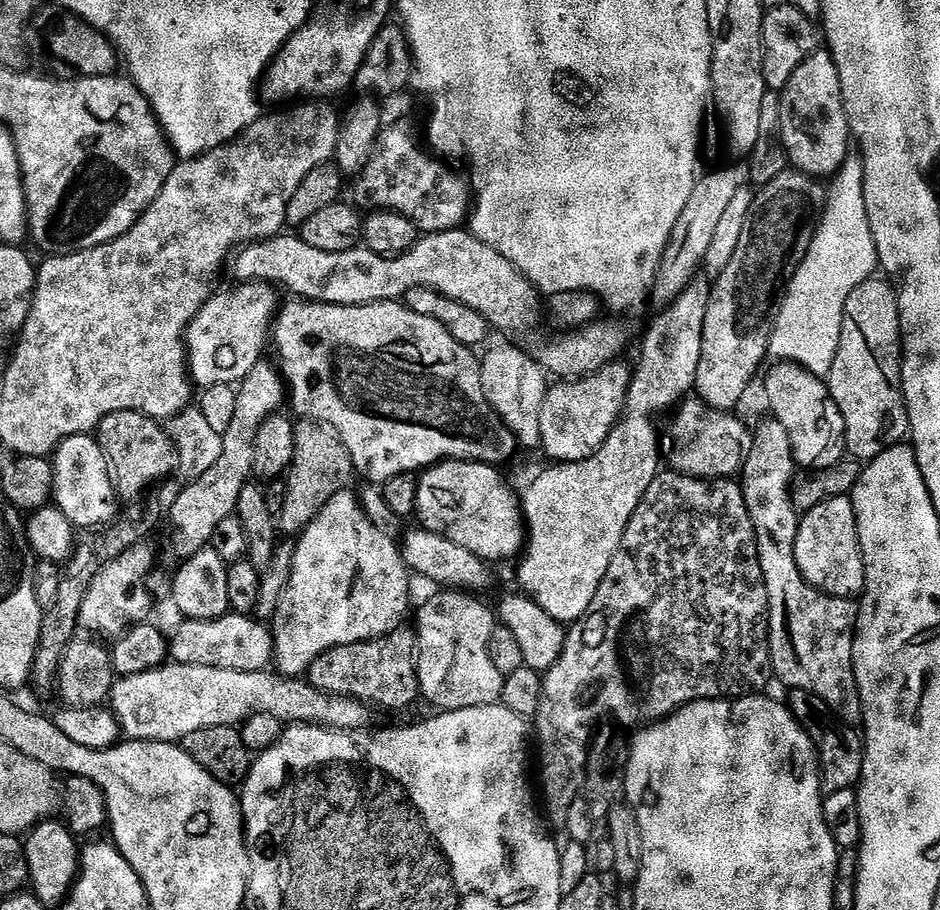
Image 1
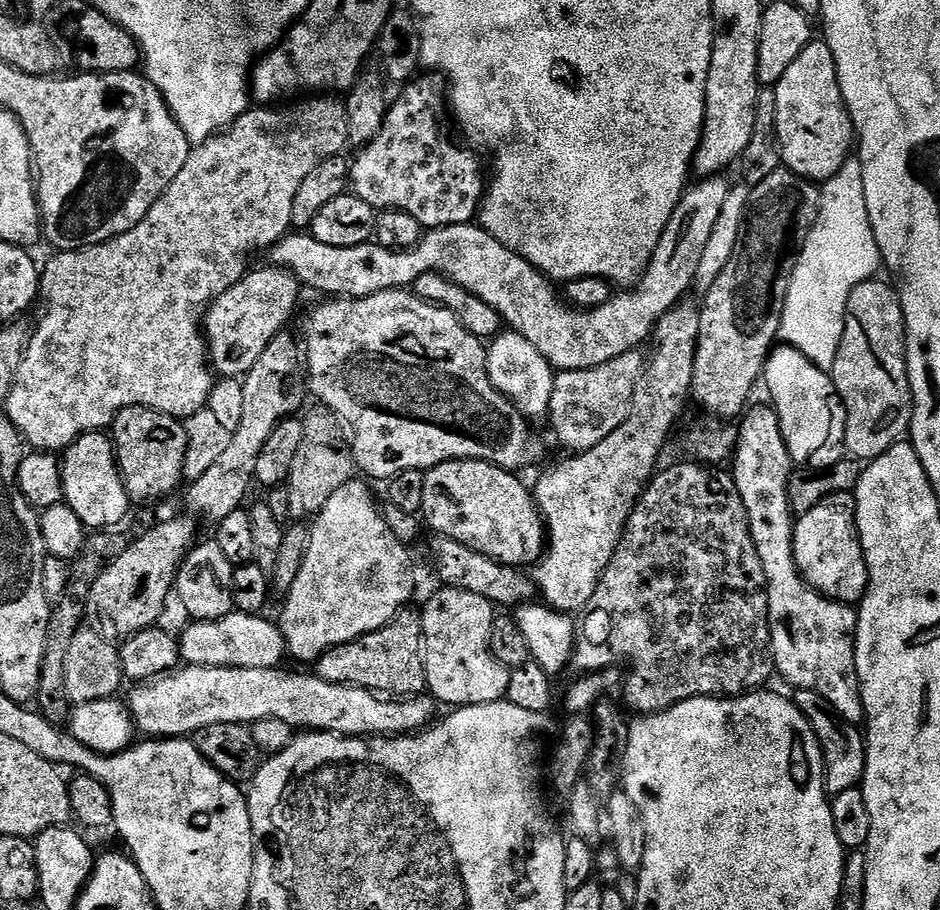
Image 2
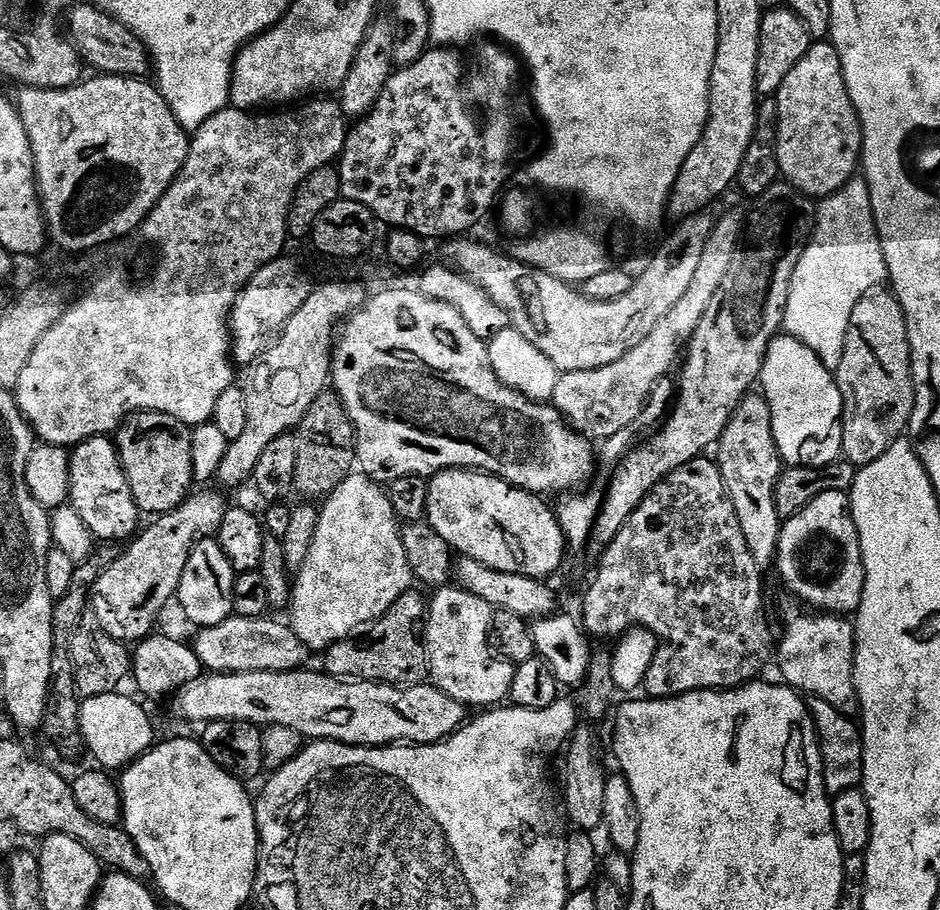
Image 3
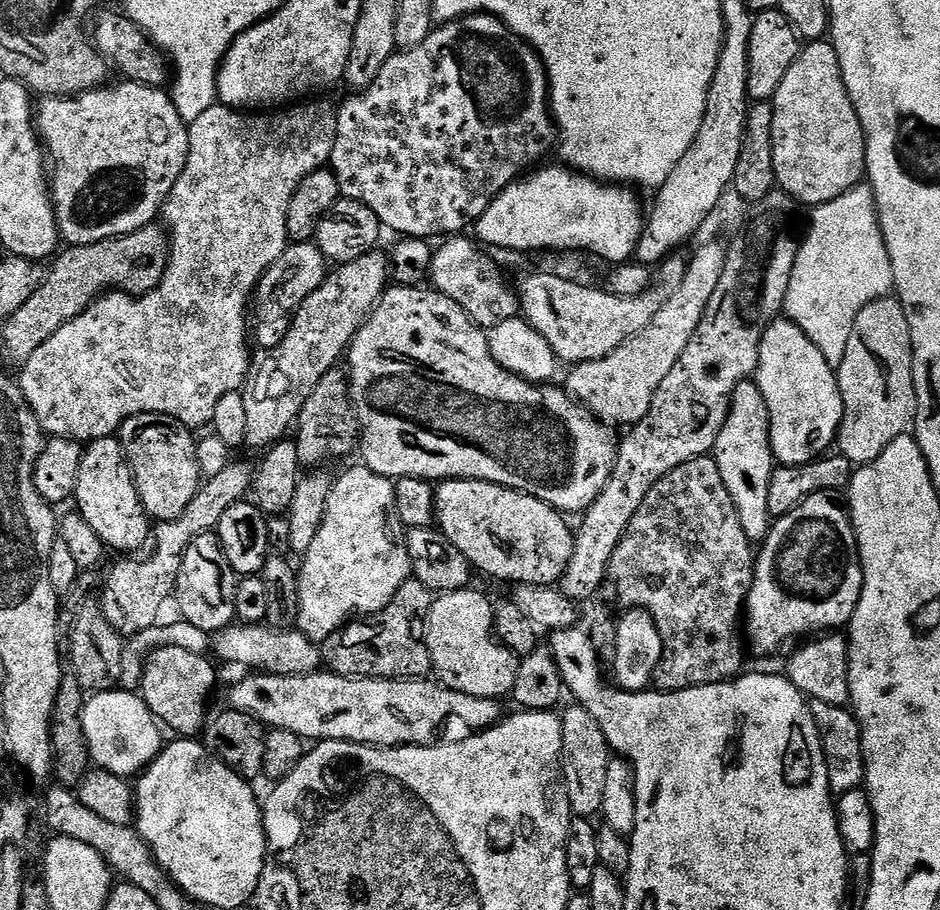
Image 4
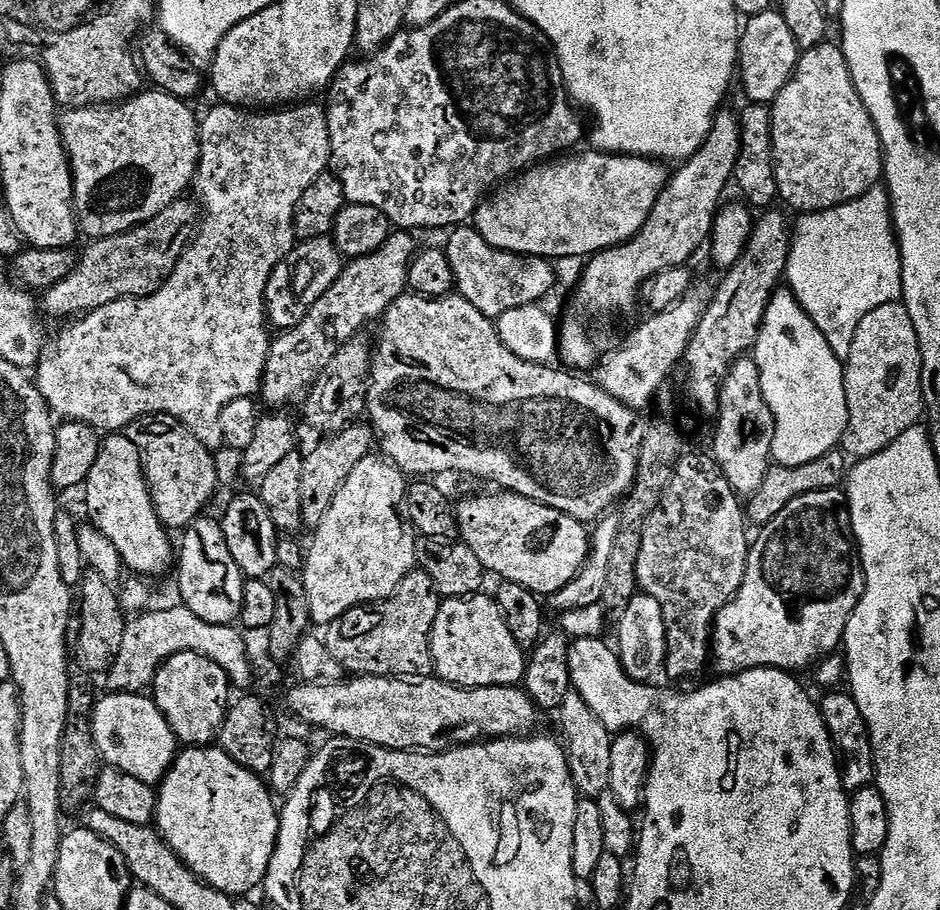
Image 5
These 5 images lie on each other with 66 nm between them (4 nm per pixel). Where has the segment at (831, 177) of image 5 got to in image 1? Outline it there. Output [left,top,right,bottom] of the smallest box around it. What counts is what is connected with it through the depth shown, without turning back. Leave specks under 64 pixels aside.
[779,50,850,177]

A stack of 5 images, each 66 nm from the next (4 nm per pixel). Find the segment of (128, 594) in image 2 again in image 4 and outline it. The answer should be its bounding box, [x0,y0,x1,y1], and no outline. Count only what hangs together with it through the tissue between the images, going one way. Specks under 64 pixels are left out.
[100,462,253,637]

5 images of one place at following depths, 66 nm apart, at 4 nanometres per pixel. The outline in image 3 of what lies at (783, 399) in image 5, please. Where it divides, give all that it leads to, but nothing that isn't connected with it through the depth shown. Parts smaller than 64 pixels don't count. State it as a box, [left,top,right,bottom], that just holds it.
[758,334,844,466]

